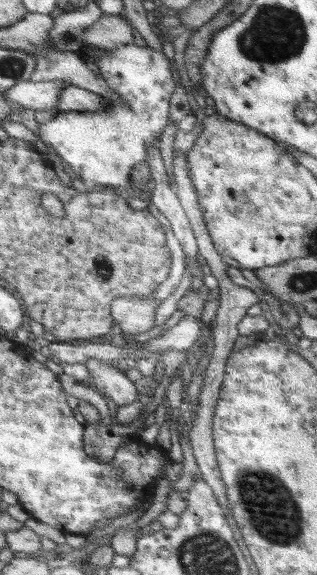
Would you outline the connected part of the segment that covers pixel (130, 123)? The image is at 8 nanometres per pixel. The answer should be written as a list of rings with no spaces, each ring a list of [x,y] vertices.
[[[141,41],[107,49],[107,52],[90,50],[86,46],[79,53],[90,57],[97,64],[100,76],[124,102],[122,105],[117,102],[111,103],[108,112],[57,111],[49,122],[39,126],[40,134],[37,141],[43,141],[52,146],[62,161],[67,162],[72,171],[80,175],[83,180],[91,179],[98,185],[104,186],[132,187],[132,171],[150,157],[150,150],[157,147],[155,140],[160,140],[160,135],[166,129],[167,119],[169,119],[170,99],[175,91],[169,58],[163,51],[147,49],[147,45]]]

